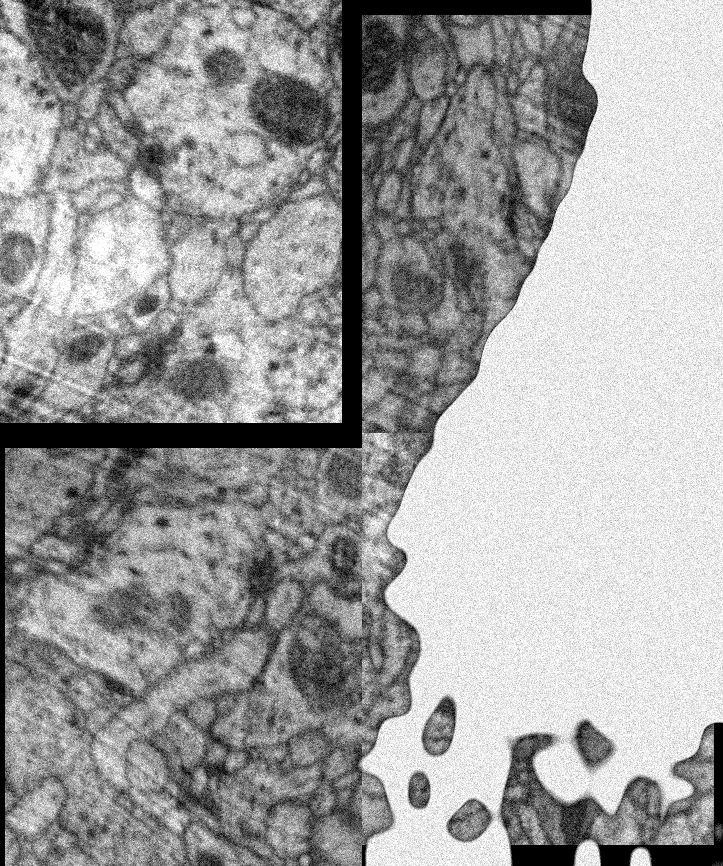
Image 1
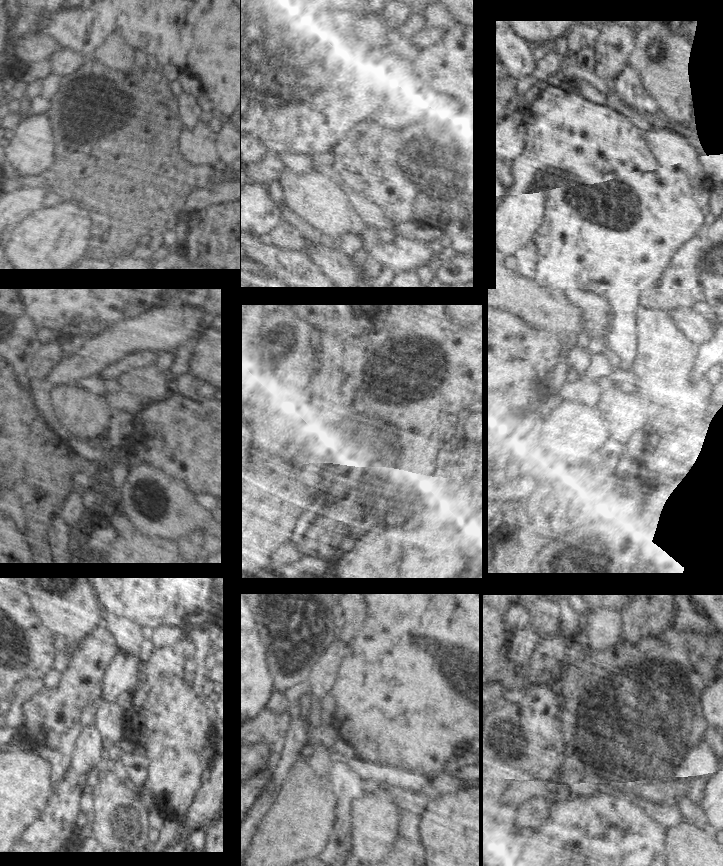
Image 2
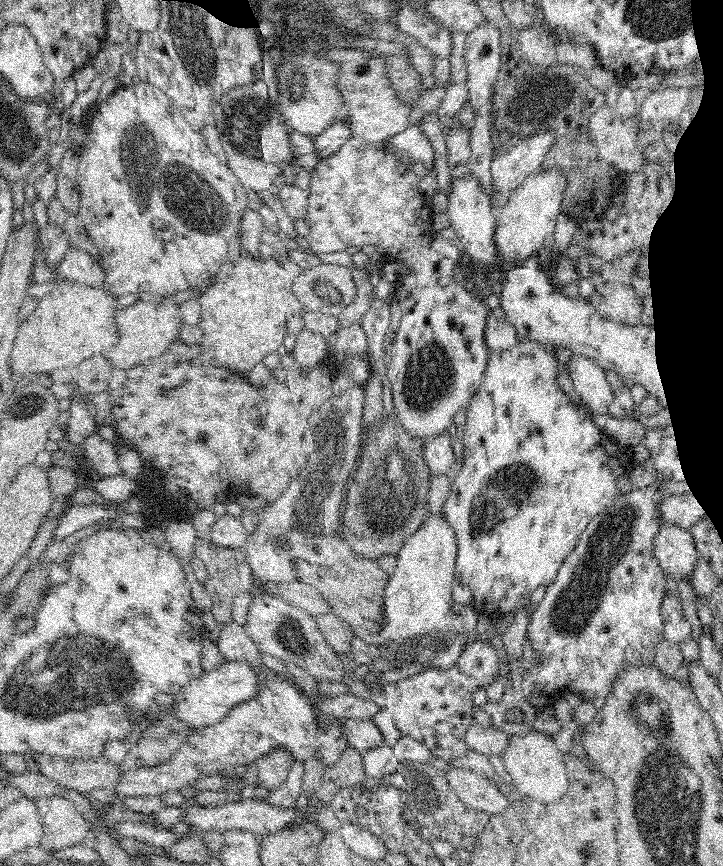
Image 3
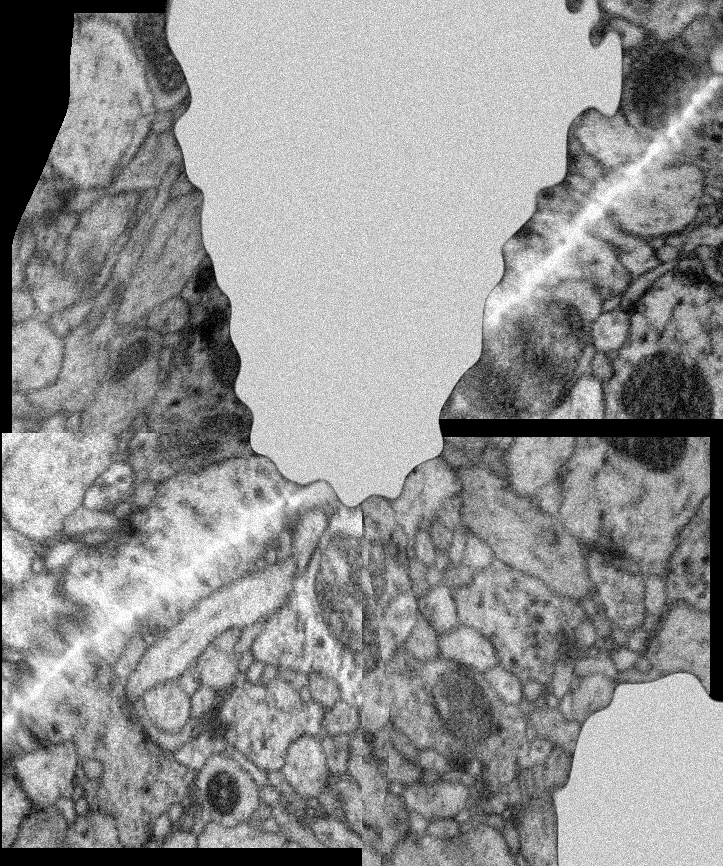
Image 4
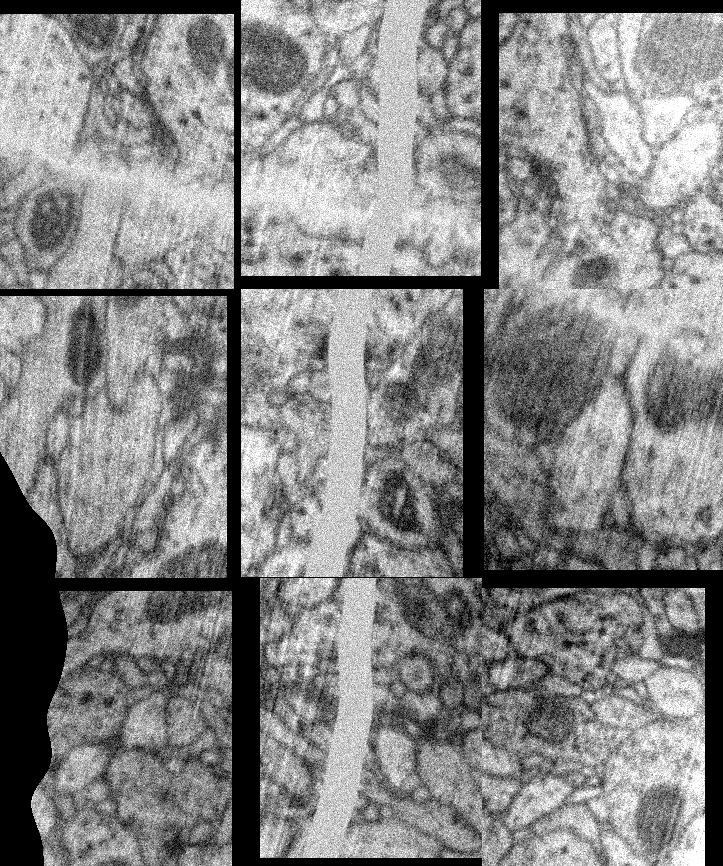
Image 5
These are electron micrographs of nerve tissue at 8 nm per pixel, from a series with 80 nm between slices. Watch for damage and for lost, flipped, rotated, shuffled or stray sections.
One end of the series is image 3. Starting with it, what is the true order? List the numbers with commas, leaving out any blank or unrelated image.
3, 5, 1, 4, 2

